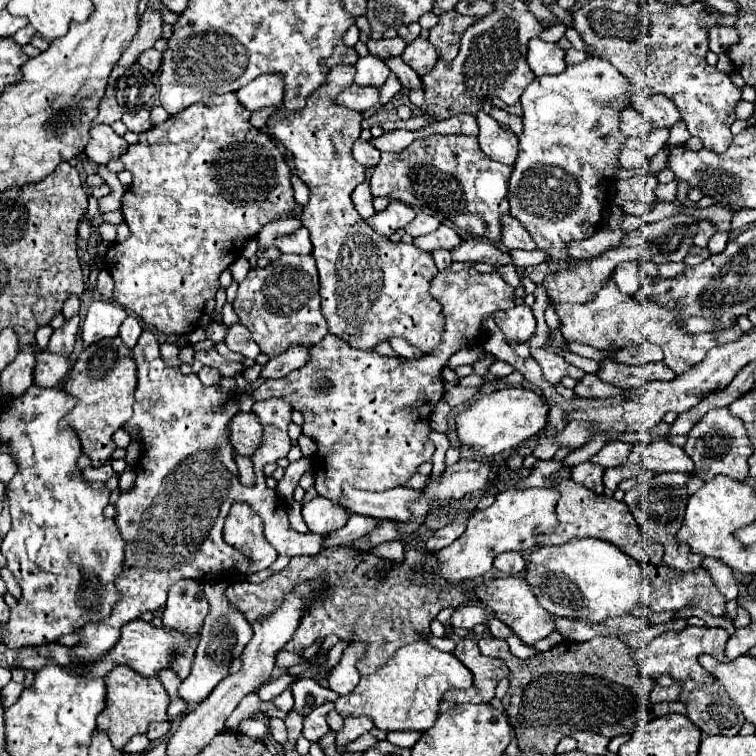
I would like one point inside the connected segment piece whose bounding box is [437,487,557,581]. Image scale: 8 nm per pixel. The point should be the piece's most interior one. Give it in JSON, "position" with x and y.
{"position":[510,524]}

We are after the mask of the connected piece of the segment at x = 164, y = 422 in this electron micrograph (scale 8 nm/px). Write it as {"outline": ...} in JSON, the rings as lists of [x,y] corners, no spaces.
{"outline":[[[143,331],[137,345],[133,347],[133,357],[139,369],[139,385],[135,391],[135,405],[133,417],[125,423],[125,431],[131,437],[137,437],[143,445],[143,455],[137,465],[137,479],[129,491],[123,491],[117,501],[117,515],[115,523],[119,533],[125,541],[125,561],[123,569],[115,579],[115,587],[119,591],[119,601],[113,605],[111,615],[101,619],[101,623],[85,623],[77,627],[75,633],[79,635],[79,643],[69,647],[69,657],[77,661],[77,665],[87,667],[99,661],[101,657],[111,651],[119,641],[119,629],[139,619],[145,611],[157,611],[165,605],[167,589],[173,581],[179,579],[197,579],[207,581],[211,577],[233,577],[235,573],[247,573],[251,567],[251,559],[245,557],[235,547],[227,545],[223,539],[223,523],[229,515],[233,503],[247,503],[261,519],[263,519],[263,535],[265,539],[285,557],[313,557],[321,551],[323,539],[321,535],[301,535],[291,529],[285,503],[277,497],[275,489],[265,485],[265,475],[255,475],[255,485],[247,487],[239,481],[239,471],[235,465],[237,451],[229,441],[229,421],[233,415],[239,413],[239,401],[221,389],[221,385],[203,387],[197,381],[195,373],[183,375],[179,369],[167,367],[161,353],[159,341],[151,331]]]}

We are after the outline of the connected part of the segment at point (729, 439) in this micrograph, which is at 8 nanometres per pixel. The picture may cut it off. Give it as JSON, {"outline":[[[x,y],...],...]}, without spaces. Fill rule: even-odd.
{"outline":[[[719,407],[709,411],[699,423],[695,423],[695,427],[689,431],[687,435],[687,443],[685,443],[685,453],[693,459],[695,463],[695,475],[701,477],[703,481],[713,479],[715,475],[727,475],[735,481],[745,481],[749,467],[747,467],[747,459],[753,453],[753,445],[749,441],[747,429],[743,427],[743,421],[733,417],[729,413],[727,407]],[[709,437],[715,437],[709,441]]]}

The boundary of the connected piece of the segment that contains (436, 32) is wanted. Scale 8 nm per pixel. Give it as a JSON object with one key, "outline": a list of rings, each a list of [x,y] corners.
{"outline":[[[457,11],[439,15],[439,23],[431,29],[429,39],[433,41],[433,45],[437,45],[441,59],[455,59],[455,55],[459,53],[461,33],[465,31],[465,25],[469,25],[469,21],[475,21],[475,17],[461,17]]]}

